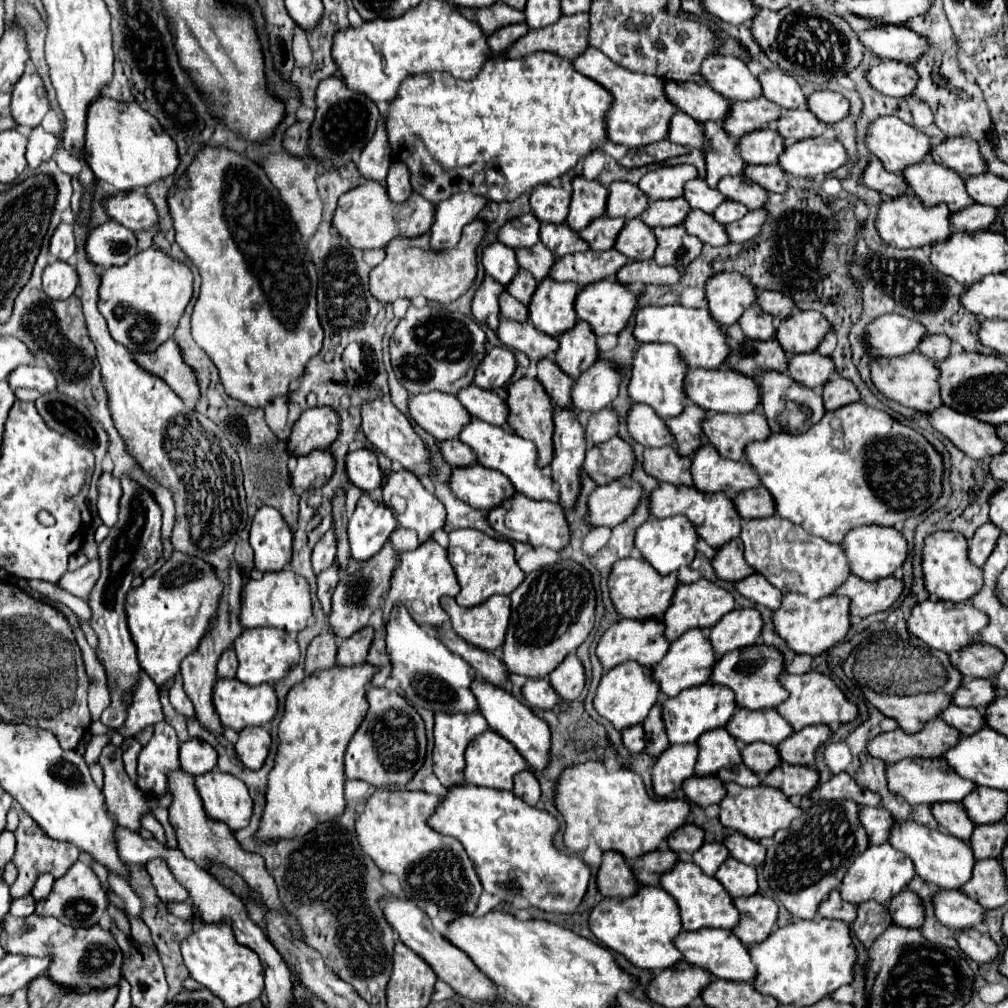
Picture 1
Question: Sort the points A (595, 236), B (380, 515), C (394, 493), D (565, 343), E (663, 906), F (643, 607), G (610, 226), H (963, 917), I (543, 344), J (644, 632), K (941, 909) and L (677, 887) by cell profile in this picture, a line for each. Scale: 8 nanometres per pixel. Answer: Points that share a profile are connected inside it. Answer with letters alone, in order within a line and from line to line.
A G
B
C
D
E
F
H K
I
J
L

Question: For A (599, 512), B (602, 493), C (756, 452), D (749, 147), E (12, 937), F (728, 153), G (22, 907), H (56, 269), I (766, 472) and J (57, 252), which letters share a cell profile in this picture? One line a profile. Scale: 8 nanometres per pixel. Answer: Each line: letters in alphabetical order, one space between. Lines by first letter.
A B
C I
D
E
F
G
H
J

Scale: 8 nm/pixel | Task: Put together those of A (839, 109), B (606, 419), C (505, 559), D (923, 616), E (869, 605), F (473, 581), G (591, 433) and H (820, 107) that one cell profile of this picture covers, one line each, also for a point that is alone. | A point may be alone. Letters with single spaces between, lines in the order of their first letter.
A H
B G
C F
D
E

